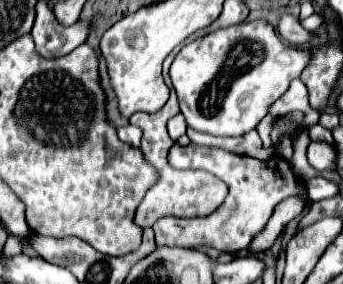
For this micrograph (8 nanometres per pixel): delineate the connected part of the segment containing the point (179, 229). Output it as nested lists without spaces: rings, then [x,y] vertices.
[[[174,143],[168,151],[168,163],[174,169],[204,169],[218,179],[222,179],[230,193],[226,201],[210,215],[206,217],[160,217],[152,229],[156,233],[156,245],[178,245],[178,247],[214,247],[218,251],[242,251],[248,249],[254,237],[266,227],[274,207],[292,195],[298,195],[304,191],[304,185],[296,181],[292,167],[286,159],[280,155],[272,155],[268,161],[258,161],[254,157],[246,155],[234,155],[230,151],[224,151],[220,147],[208,147],[208,145],[180,145]]]

